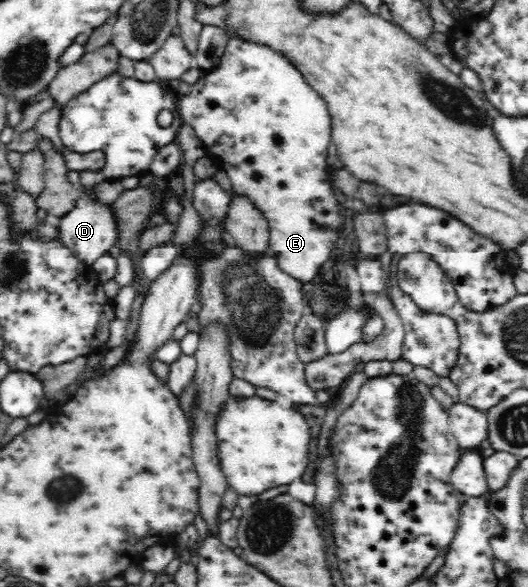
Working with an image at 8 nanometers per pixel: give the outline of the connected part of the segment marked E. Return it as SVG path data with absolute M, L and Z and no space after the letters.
M231 38L228 41L221 63L209 72L203 72L200 78L192 85L192 90L178 98L178 109L181 119L188 123L198 138L204 143L204 154L210 159L218 170L224 170L228 179L232 182L233 196L248 198L250 203L260 210L261 215L268 221L269 249L276 257L278 267L286 274L296 278L297 281L307 283L312 280L319 266L330 258L332 250L340 248L340 234L344 218L340 216L339 203L333 193L332 171L328 162L328 146L333 142L331 133L331 116L327 109L327 102L316 93L314 89L304 80L304 75L289 61L280 51L272 50L268 45L250 44L244 39Z

